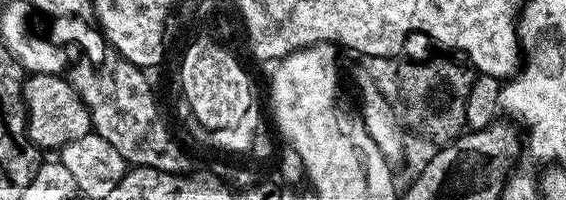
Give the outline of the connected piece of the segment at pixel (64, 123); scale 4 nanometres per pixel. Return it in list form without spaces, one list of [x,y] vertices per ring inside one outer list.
[[[28,74],[23,80],[23,106],[27,112],[27,136],[32,143],[40,149],[55,147],[62,149],[69,145],[69,141],[77,141],[77,137],[85,137],[92,134],[91,115],[87,111],[87,106],[79,97],[79,92],[75,90],[70,82],[66,83],[62,74]]]

